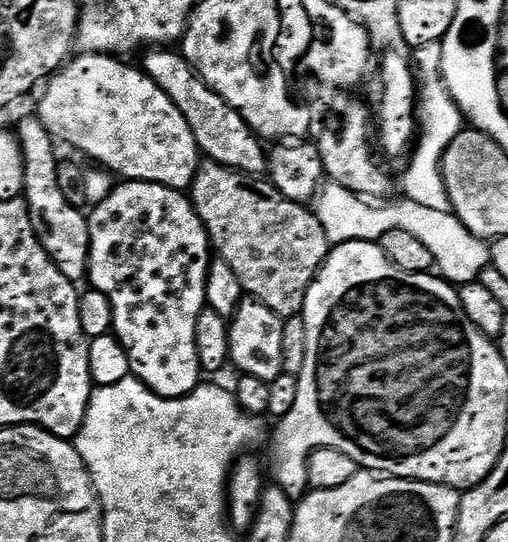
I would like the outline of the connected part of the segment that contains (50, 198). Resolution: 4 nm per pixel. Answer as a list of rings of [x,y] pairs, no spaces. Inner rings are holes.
[[[35,115],[25,118],[20,123],[17,136],[25,159],[23,197],[35,224],[37,239],[41,239],[41,247],[45,247],[49,259],[53,259],[53,263],[59,268],[61,275],[65,275],[65,279],[76,283],[86,282],[91,243],[87,217],[78,209],[80,206],[76,202],[61,195],[61,186],[57,184],[57,167],[61,160],[60,154],[55,154],[57,142]]]

